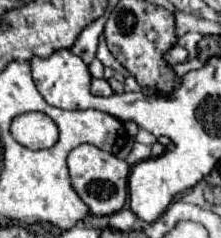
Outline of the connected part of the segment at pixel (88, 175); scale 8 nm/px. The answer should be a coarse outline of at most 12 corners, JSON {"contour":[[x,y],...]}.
{"contour":[[92,144],[68,154],[78,196],[92,214],[118,212],[130,166]]}

